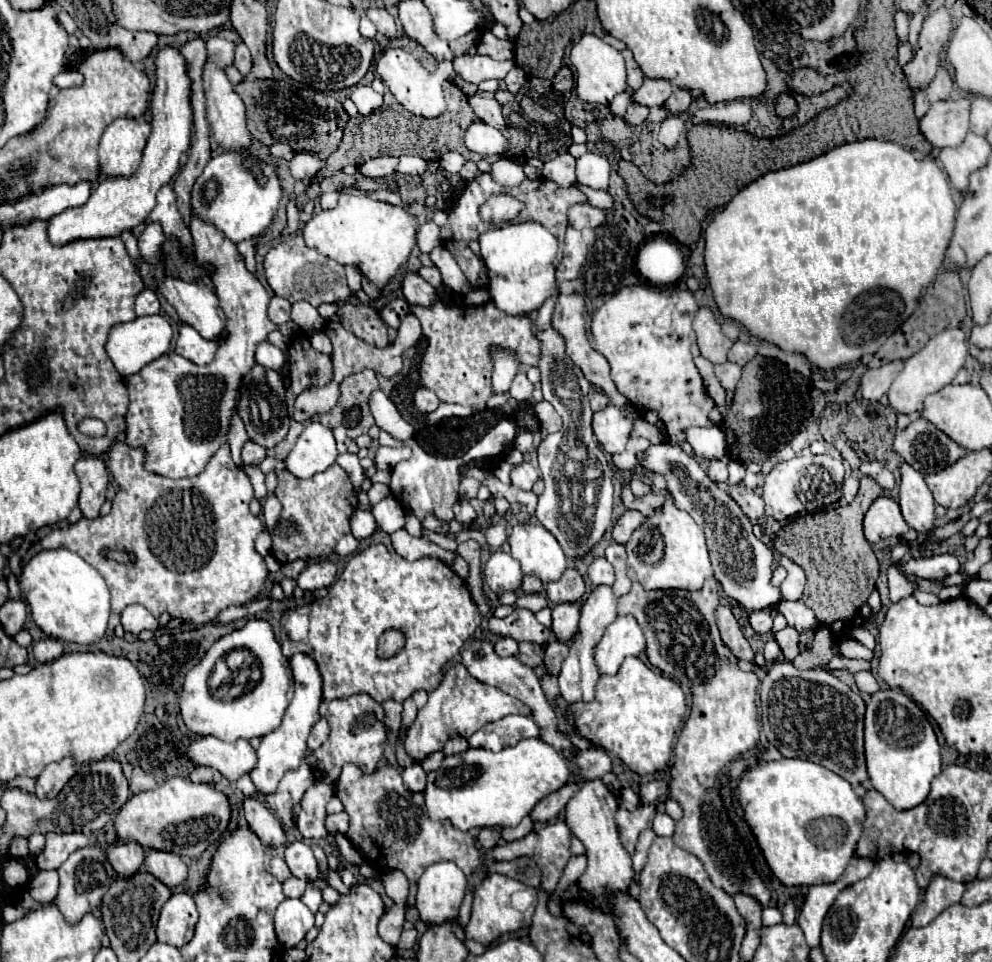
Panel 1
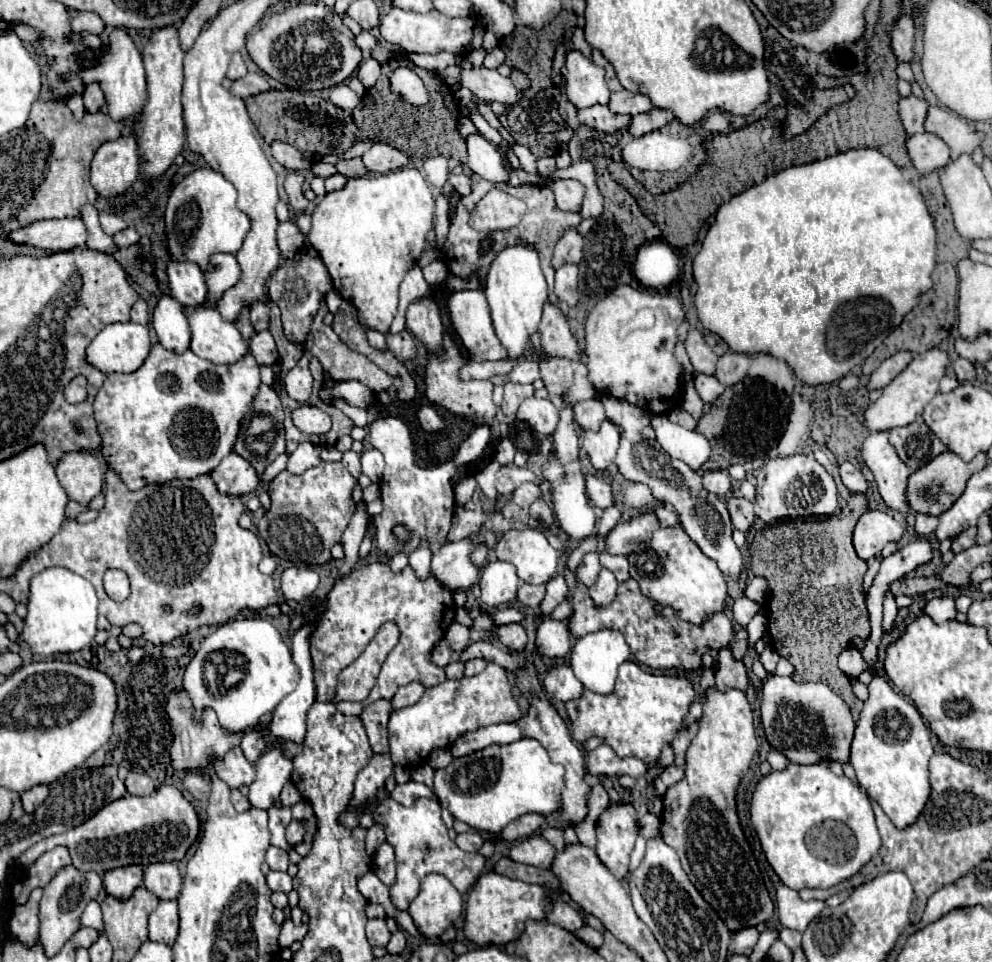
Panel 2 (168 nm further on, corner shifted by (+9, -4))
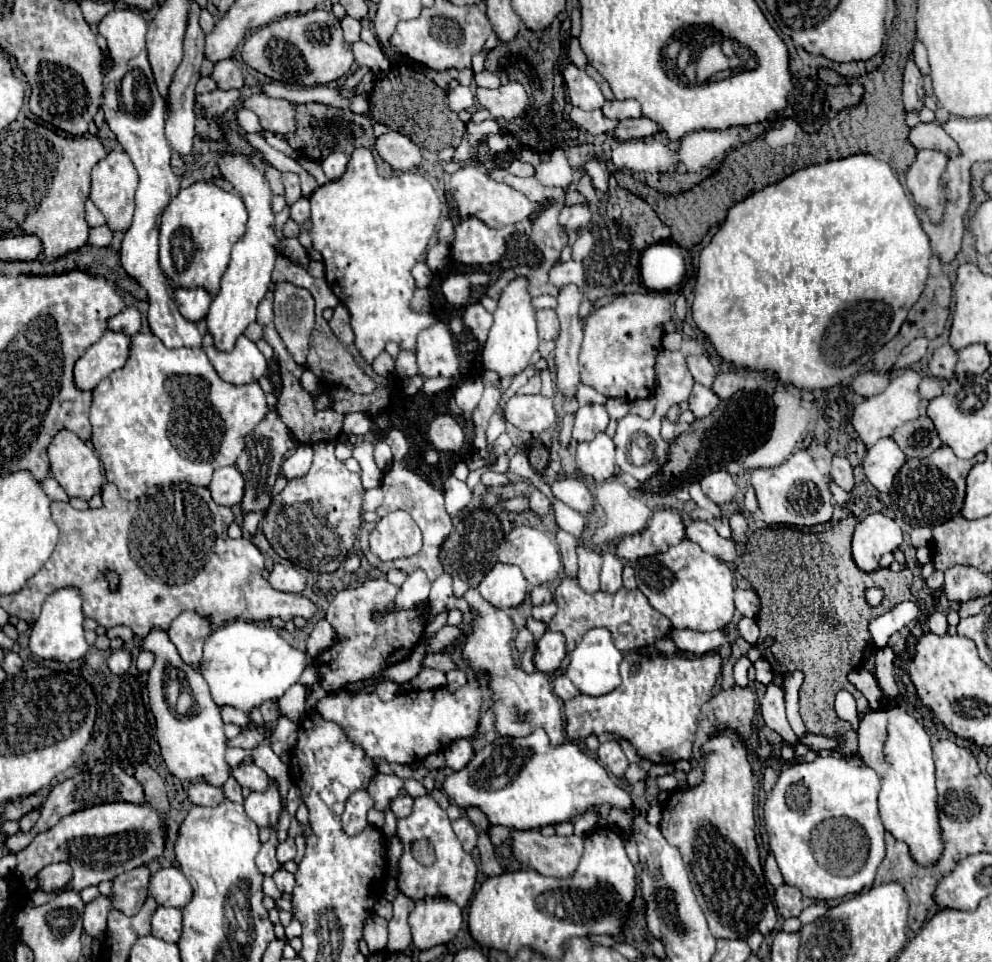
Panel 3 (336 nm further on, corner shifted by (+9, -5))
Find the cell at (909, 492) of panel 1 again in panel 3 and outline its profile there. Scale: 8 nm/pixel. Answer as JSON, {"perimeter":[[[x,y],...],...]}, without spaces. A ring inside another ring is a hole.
{"perimeter":[[[887,437],[877,441],[871,449],[867,449],[867,455],[863,459],[863,469],[867,479],[879,491],[887,493],[903,463],[905,463],[905,453],[891,437]]]}

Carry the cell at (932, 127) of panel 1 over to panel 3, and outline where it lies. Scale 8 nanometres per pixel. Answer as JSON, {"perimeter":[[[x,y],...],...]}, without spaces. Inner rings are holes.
{"perimeter":[[[923,149],[907,171],[907,189],[913,195],[913,201],[925,209],[925,215],[935,225],[941,223],[947,207],[947,193],[941,185],[945,165],[947,157],[943,153]]]}

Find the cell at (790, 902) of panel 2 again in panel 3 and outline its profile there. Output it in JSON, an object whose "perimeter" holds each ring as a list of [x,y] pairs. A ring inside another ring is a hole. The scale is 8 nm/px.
{"perimeter":[[[767,853],[767,859],[765,859],[765,867],[763,869],[765,869],[765,875],[767,875],[767,879],[771,881],[773,887],[783,885],[783,877],[781,877],[781,871],[779,871],[779,867],[775,863],[773,853]]]}

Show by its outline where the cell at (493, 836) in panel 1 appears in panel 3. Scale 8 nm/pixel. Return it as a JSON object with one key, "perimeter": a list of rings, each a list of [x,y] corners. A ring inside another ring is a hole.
{"perimeter":[[[459,817],[459,819],[455,819],[451,825],[453,825],[455,835],[457,835],[459,841],[463,843],[463,849],[465,849],[465,851],[471,851],[471,849],[475,847],[475,843],[477,843],[477,831],[475,831],[473,823],[471,823],[467,817]]]}

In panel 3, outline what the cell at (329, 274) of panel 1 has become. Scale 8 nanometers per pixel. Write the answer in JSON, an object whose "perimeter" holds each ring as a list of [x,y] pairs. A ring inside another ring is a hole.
{"perimeter":[[[277,283],[275,293],[275,327],[295,363],[305,365],[309,335],[315,323],[315,301],[303,287]]]}

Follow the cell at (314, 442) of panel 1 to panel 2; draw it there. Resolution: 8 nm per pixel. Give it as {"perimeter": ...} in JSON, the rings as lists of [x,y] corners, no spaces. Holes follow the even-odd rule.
{"perimeter":[[[301,442],[295,452],[289,456],[289,462],[287,462],[287,470],[291,474],[301,474],[309,468],[315,468],[319,462],[321,462],[321,448],[317,444],[311,444],[311,442]]]}

